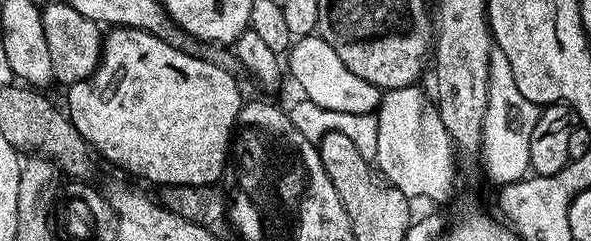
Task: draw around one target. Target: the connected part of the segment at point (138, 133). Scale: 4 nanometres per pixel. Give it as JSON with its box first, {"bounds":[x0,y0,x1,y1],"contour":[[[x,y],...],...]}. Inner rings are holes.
{"bounds":[67,27,243,187],"contour":[[[117,27],[104,34],[101,64],[97,66],[97,70],[87,79],[68,86],[69,109],[67,108],[67,116],[86,143],[97,153],[101,152],[111,164],[118,165],[119,168],[126,169],[127,172],[134,173],[135,176],[142,177],[145,181],[154,181],[157,187],[175,184],[212,185],[220,182],[221,172],[225,169],[225,160],[231,157],[231,142],[235,137],[233,124],[235,126],[238,124],[243,104],[241,89],[237,86],[236,79],[228,73],[229,71],[224,65],[216,65],[206,61],[204,57],[193,57],[190,53],[184,53],[181,49],[171,47],[163,39],[159,39],[142,29]]]}

